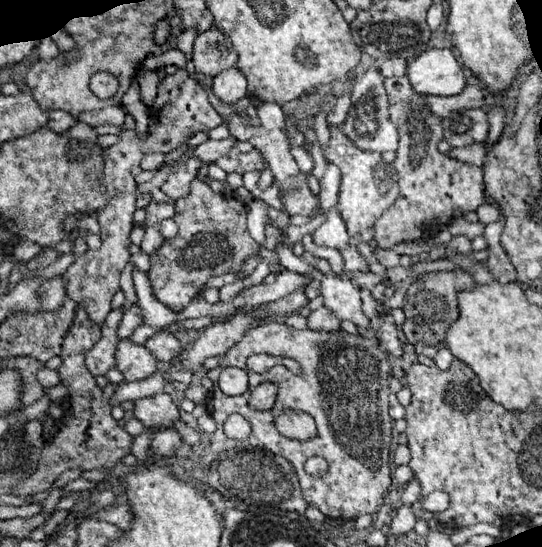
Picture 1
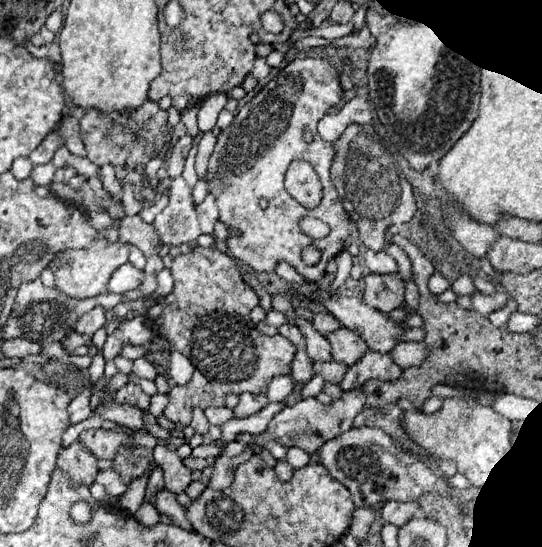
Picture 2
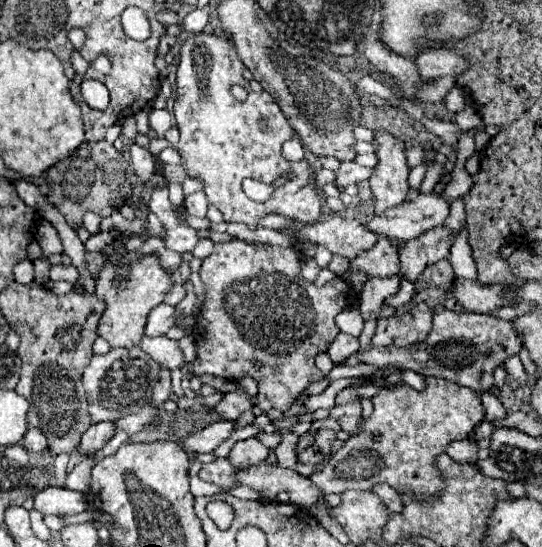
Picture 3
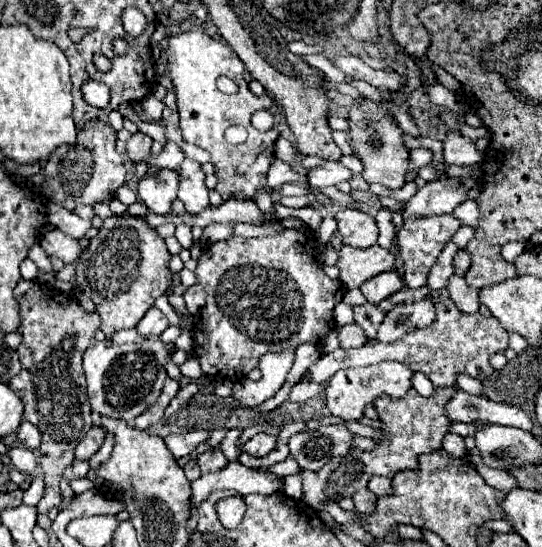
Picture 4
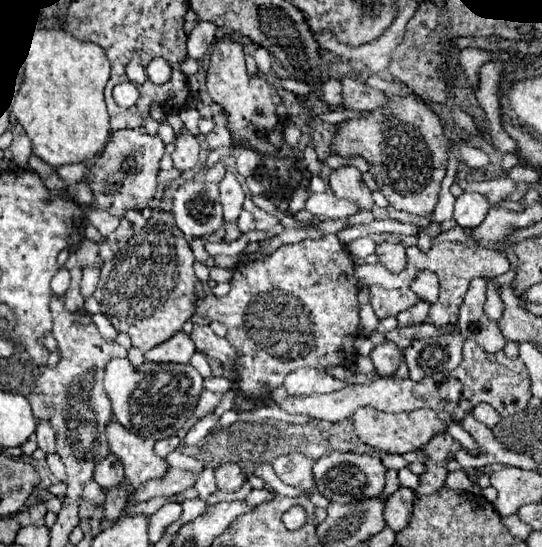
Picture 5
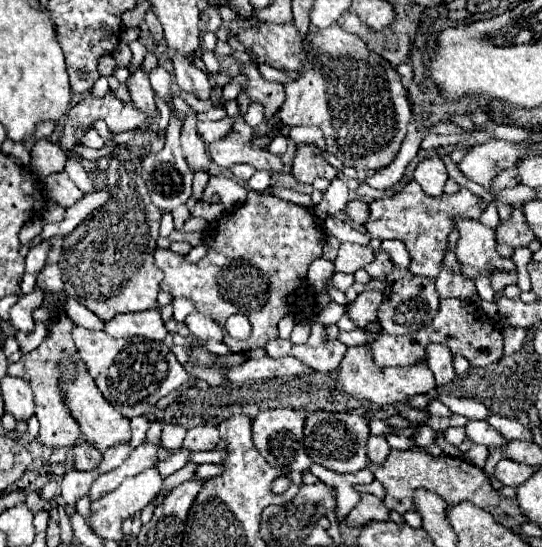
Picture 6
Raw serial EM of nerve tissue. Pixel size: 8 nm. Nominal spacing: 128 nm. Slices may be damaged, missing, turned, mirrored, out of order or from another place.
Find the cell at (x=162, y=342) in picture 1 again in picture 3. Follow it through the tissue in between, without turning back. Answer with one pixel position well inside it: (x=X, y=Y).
(x=340, y=235)

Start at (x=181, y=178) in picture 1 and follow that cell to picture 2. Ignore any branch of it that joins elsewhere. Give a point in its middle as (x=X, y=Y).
(x=199, y=425)

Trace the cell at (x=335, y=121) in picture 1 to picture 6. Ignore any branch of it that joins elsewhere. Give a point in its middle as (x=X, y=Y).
(x=87, y=457)

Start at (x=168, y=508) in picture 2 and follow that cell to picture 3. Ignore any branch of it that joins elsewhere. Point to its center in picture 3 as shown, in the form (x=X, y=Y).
(x=270, y=480)

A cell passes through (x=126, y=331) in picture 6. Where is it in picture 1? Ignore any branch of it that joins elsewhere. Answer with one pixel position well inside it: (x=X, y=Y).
(x=331, y=231)

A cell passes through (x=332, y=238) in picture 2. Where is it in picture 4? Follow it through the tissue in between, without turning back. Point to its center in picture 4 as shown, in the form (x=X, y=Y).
(x=196, y=60)

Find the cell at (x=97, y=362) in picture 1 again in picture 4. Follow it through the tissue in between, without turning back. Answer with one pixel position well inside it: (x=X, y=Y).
(x=422, y=240)

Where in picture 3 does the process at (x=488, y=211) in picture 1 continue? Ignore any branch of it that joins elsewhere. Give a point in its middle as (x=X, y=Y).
(x=24, y=273)

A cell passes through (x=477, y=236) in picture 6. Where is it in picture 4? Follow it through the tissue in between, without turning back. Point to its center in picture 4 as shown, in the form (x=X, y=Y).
(x=521, y=305)

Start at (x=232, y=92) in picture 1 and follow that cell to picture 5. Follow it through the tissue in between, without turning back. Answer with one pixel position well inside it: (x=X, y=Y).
(x=295, y=469)

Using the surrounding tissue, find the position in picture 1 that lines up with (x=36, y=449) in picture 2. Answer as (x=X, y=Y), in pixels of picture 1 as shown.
(x=259, y=49)

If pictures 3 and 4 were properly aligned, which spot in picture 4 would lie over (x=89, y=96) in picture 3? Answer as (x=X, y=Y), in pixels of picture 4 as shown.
(x=89, y=96)

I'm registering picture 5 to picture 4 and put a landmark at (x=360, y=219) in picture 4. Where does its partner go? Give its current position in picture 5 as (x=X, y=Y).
(x=393, y=257)

